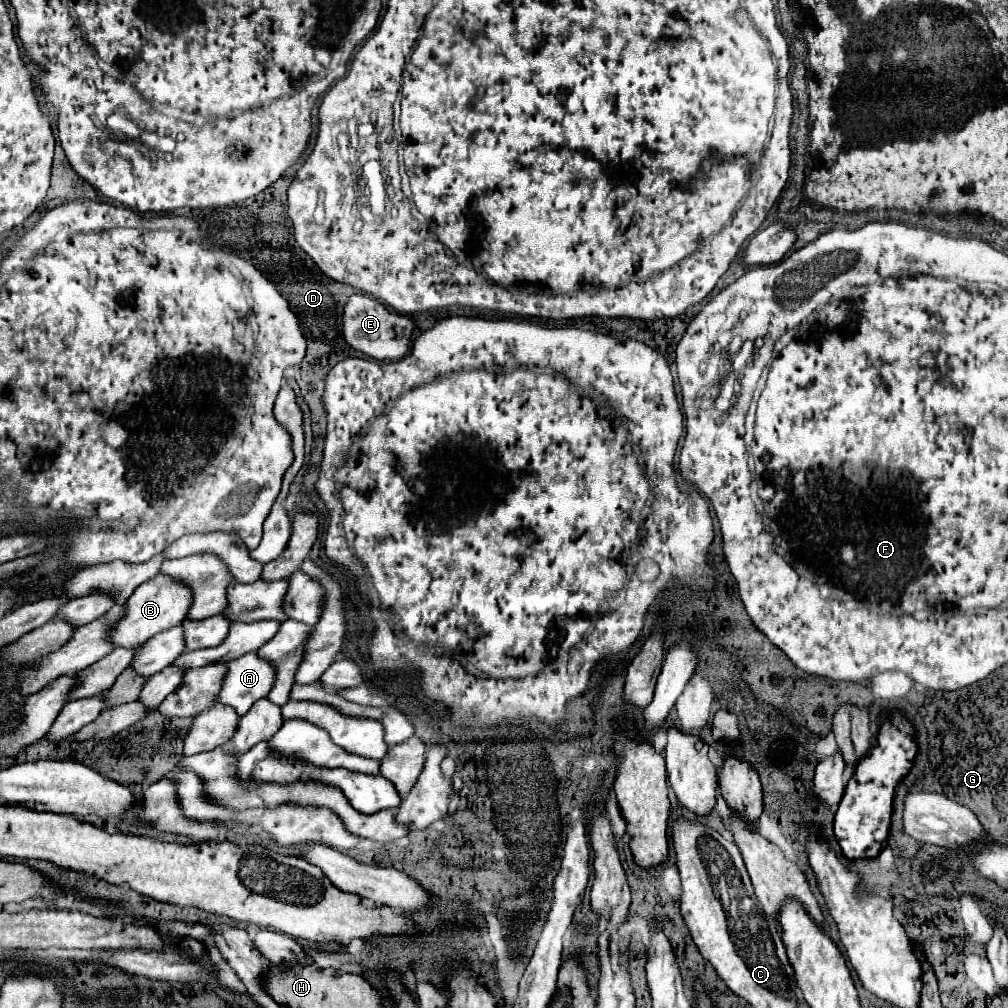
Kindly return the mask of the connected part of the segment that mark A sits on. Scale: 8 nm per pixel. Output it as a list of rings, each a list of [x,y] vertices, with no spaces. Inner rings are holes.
[[[255,651],[233,659],[227,663],[227,667],[229,671],[217,701],[231,705],[239,717],[243,717],[257,699],[269,695],[277,669],[271,661],[261,659]]]

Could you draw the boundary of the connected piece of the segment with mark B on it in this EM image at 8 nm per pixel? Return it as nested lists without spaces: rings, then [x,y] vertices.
[[[157,575],[155,579],[149,579],[147,583],[141,583],[135,593],[127,599],[127,615],[115,625],[113,641],[119,647],[135,647],[151,639],[153,635],[171,629],[179,625],[187,617],[187,607],[191,605],[191,591],[183,587],[183,583],[175,583],[175,579],[169,579],[169,575]]]

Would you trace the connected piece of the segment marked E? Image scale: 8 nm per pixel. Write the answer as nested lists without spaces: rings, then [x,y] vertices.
[[[353,295],[347,301],[345,311],[343,311],[343,337],[345,337],[345,341],[353,349],[357,349],[377,361],[403,359],[407,355],[407,347],[409,347],[409,339],[411,339],[413,329],[415,329],[415,321],[411,317],[389,311],[381,301],[377,301],[375,297],[369,297],[369,295]]]

